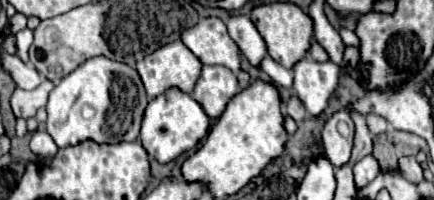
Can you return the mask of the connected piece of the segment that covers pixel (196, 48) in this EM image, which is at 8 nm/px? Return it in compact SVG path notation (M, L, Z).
M216 17L200 19L194 27L182 31L182 43L204 65L224 65L234 73L240 71L238 47L230 39L226 25Z

